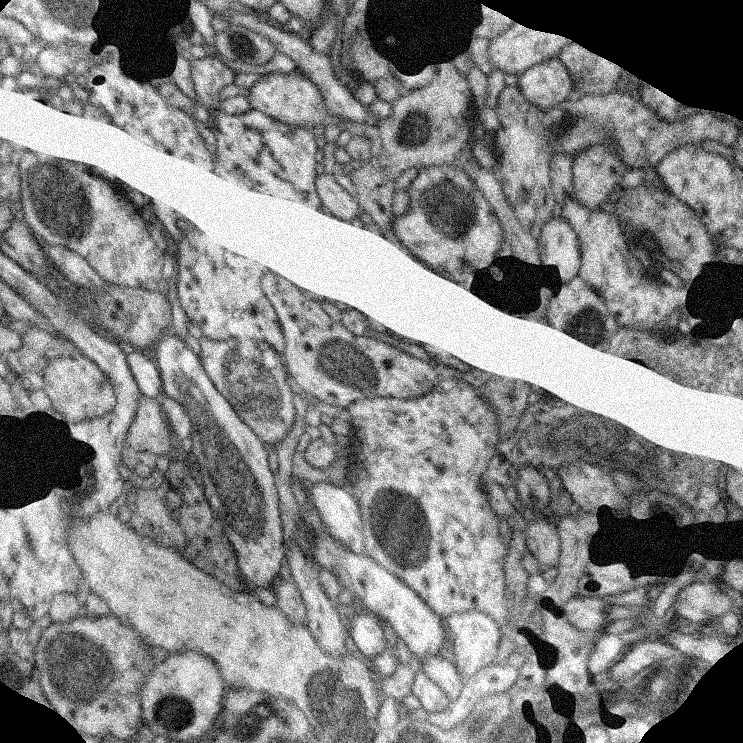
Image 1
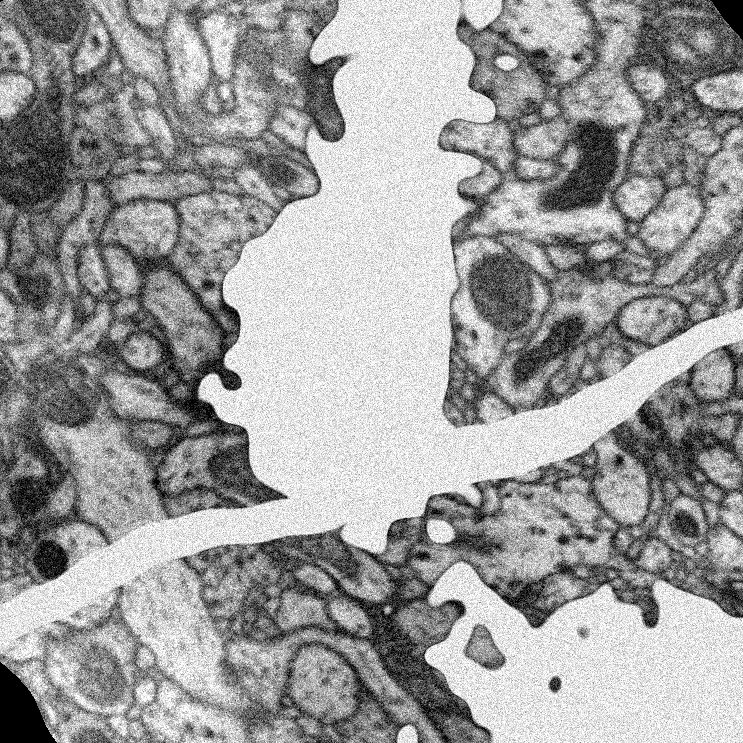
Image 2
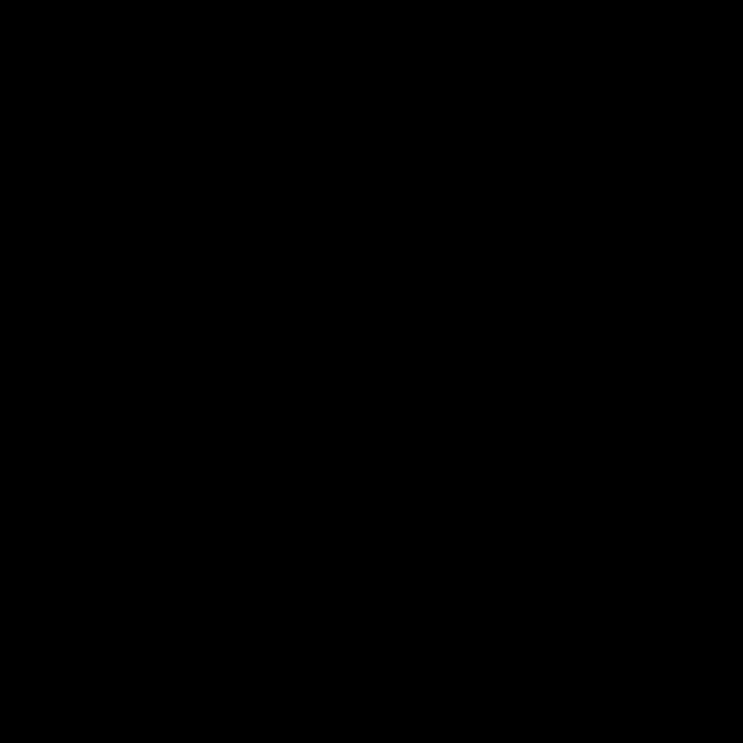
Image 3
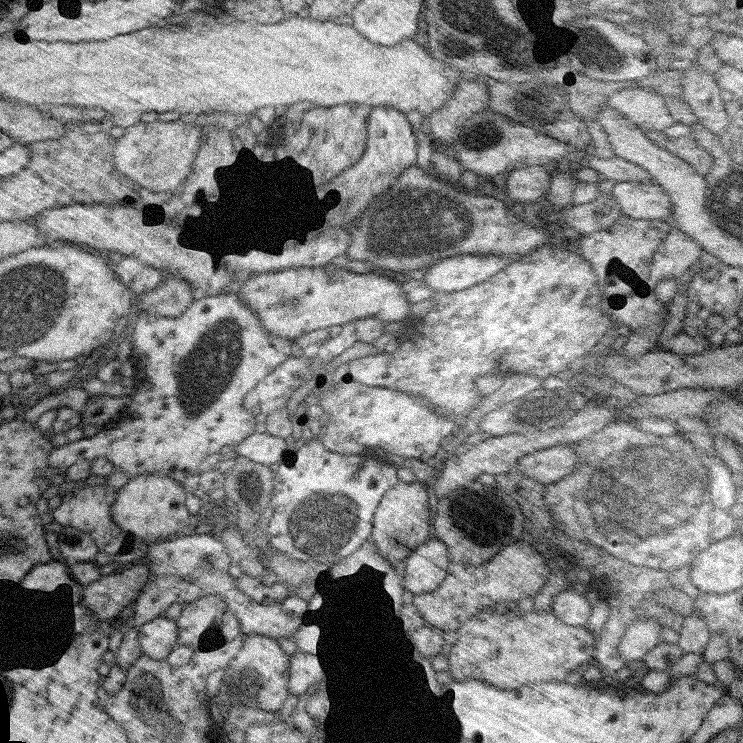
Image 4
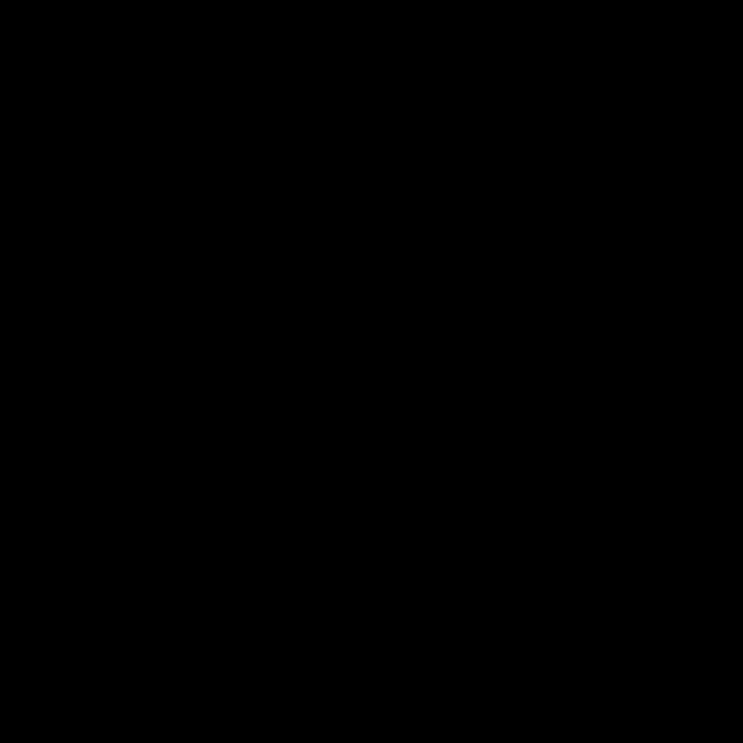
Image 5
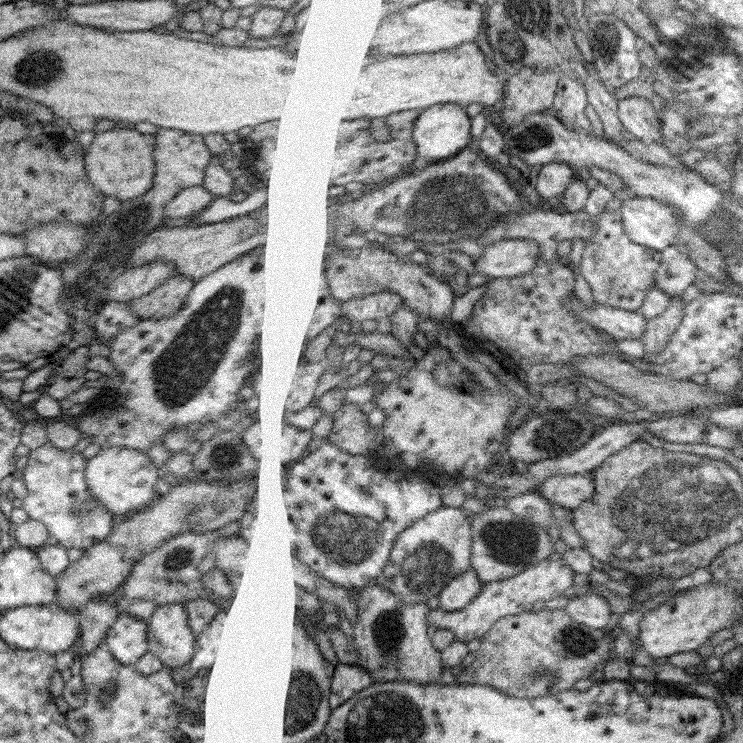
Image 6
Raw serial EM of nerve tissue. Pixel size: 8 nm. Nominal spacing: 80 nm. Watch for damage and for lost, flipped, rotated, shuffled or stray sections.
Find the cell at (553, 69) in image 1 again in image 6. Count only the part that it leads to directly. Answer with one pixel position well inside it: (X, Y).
(345, 681)

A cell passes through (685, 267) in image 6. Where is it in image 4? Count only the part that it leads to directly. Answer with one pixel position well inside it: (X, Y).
(673, 256)

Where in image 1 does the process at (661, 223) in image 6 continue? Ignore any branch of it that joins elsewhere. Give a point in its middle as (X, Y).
(431, 696)

